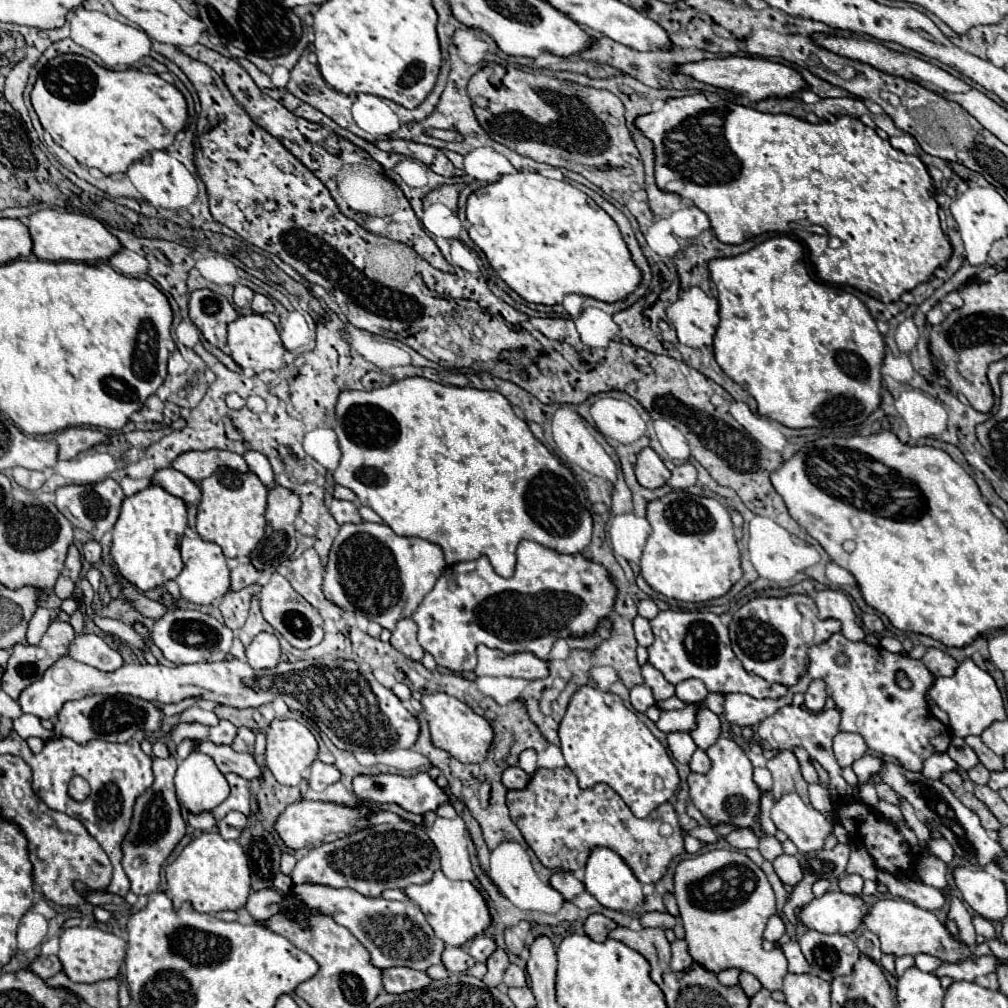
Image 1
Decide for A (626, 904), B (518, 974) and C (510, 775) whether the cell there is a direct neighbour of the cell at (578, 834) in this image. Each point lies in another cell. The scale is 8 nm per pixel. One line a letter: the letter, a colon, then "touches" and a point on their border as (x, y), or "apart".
A: touches (619, 856)
B: apart
C: touches (522, 788)

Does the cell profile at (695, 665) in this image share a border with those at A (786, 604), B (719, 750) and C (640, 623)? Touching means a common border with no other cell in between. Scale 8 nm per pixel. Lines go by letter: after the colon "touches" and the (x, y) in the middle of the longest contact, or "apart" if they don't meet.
A: touches (753, 673)
B: apart
C: touches (651, 632)

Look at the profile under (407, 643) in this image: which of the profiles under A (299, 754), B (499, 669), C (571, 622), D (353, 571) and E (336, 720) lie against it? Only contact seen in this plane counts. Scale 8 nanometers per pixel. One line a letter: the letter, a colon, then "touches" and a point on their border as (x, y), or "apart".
A: apart
B: apart
C: touches (416, 634)
D: touches (399, 620)
E: apart

